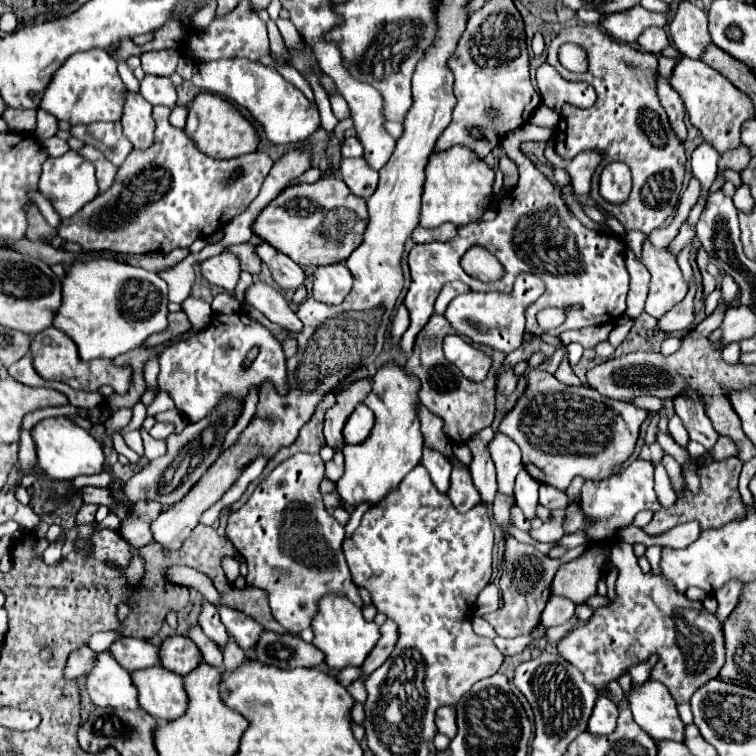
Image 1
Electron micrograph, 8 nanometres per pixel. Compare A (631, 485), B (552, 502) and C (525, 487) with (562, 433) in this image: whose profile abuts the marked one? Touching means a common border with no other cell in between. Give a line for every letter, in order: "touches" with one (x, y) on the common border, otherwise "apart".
A: touches (599, 479)
B: touches (552, 486)
C: touches (531, 476)

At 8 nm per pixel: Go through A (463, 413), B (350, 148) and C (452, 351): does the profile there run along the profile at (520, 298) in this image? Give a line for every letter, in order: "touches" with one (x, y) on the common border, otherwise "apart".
A: touches (447, 323)
B: apart
C: touches (464, 338)

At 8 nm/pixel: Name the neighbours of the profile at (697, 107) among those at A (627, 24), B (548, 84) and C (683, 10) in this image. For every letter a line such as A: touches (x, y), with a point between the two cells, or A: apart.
A: apart
B: apart
C: touches (691, 57)

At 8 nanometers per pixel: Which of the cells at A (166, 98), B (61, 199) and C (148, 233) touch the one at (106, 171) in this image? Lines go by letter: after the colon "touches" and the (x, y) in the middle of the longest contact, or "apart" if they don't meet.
A: apart
B: touches (94, 167)
C: touches (113, 181)

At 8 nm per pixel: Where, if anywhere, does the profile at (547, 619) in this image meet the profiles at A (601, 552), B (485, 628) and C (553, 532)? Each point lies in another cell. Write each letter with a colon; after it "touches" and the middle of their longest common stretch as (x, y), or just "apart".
A: touches (564, 595)
B: apart
C: apart

